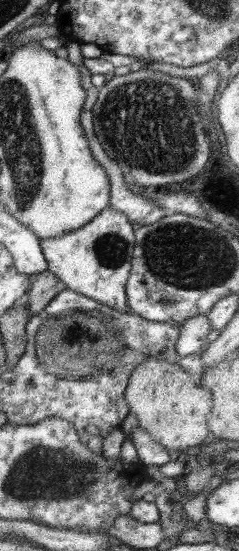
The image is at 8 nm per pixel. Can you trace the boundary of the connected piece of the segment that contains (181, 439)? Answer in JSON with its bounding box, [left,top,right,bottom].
[124,357,212,456]

